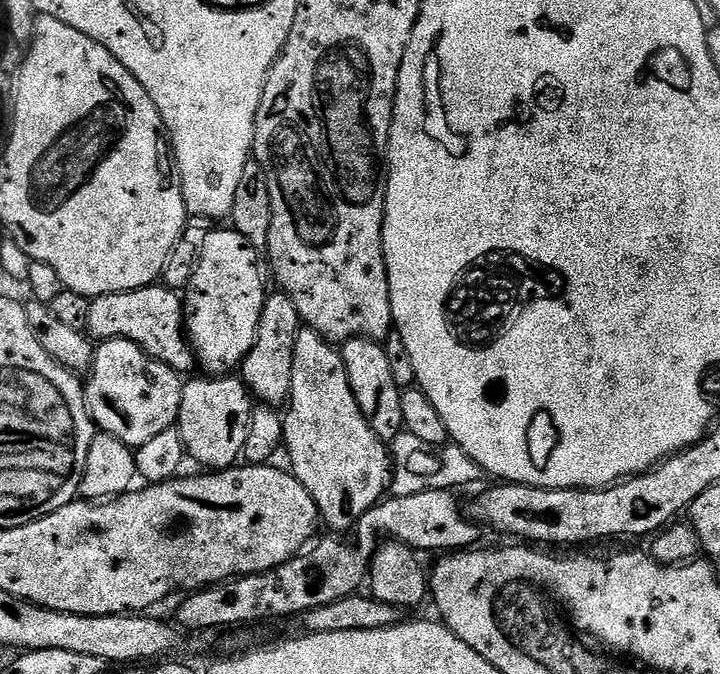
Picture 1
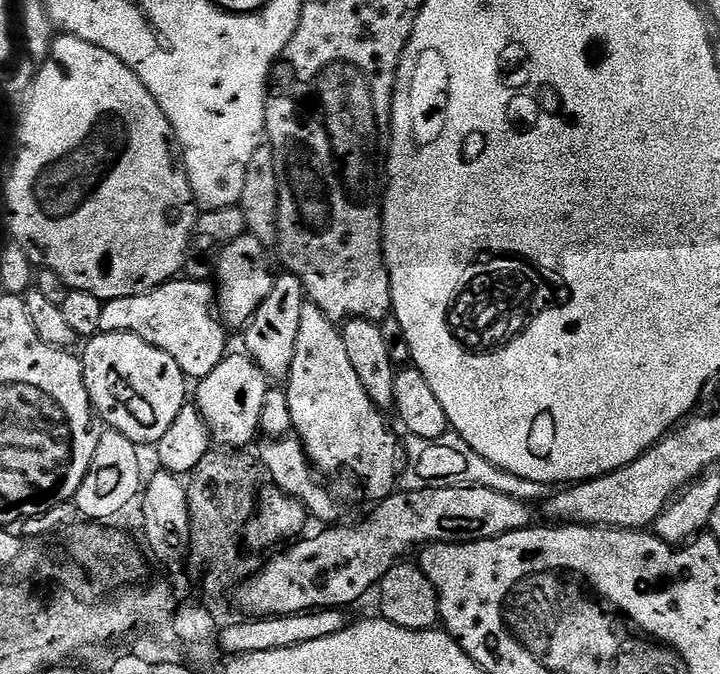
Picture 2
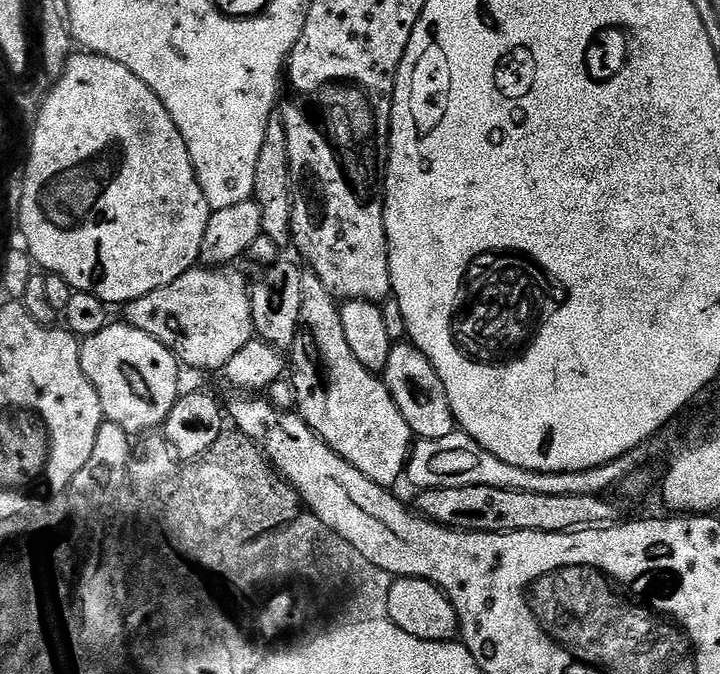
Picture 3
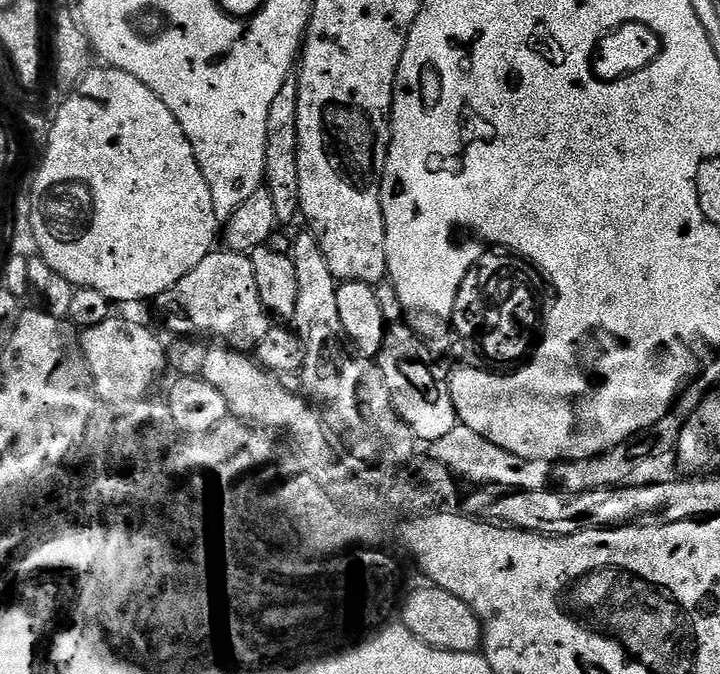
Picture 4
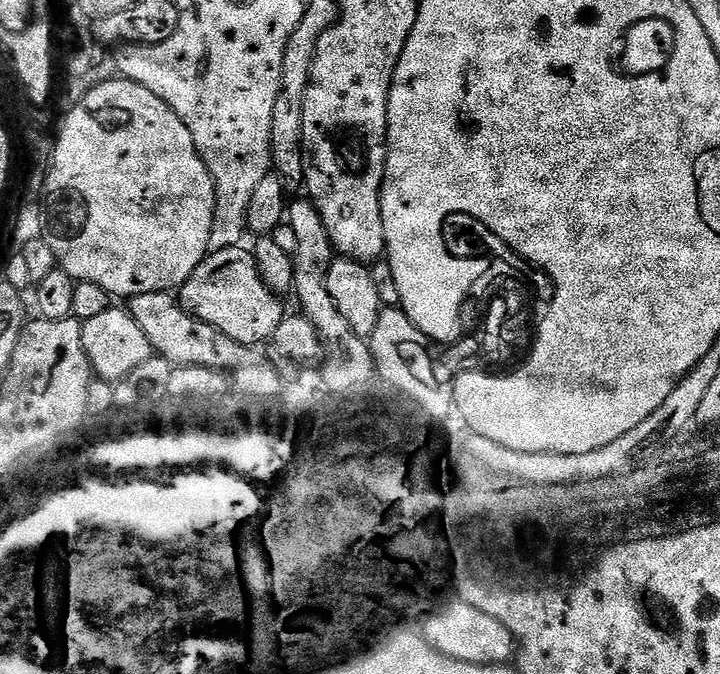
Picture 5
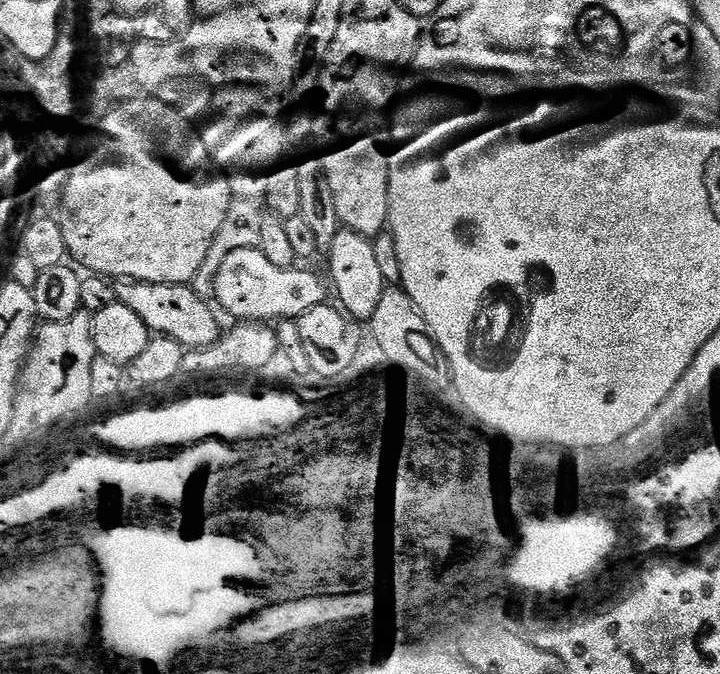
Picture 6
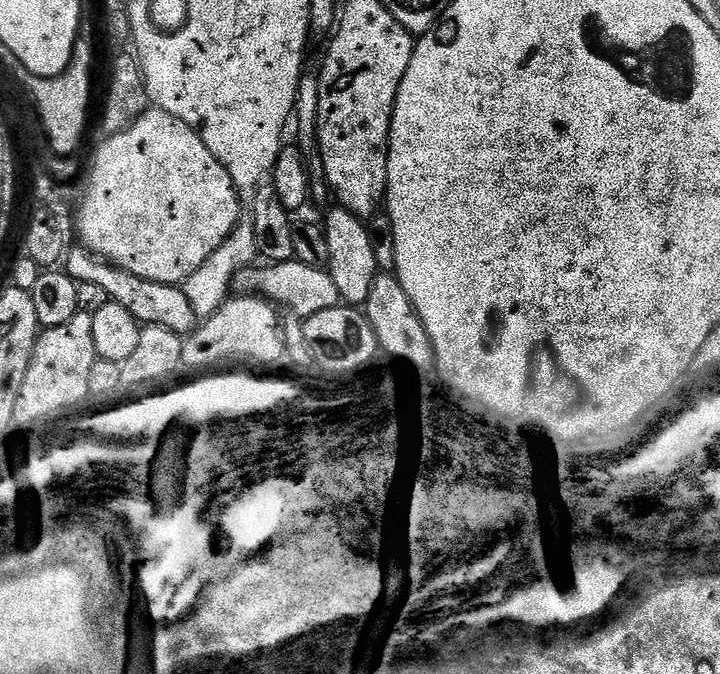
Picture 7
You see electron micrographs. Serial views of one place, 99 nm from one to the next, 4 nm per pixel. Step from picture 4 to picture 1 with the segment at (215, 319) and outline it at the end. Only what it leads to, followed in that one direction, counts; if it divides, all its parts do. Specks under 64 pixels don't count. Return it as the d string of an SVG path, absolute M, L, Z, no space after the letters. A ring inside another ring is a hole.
M163 286L95 297L90 306L87 335L100 342L105 340L134 342L150 359L162 362L181 374L187 374L198 364L196 353L193 352L186 335L181 293Z

